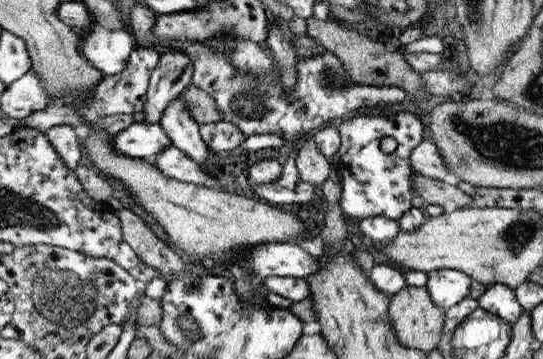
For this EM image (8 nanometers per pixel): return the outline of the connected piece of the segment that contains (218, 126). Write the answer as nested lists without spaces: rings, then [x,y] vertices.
[[[223,120],[200,125],[200,135],[208,147],[215,152],[234,150],[246,140],[246,137],[237,126]]]

